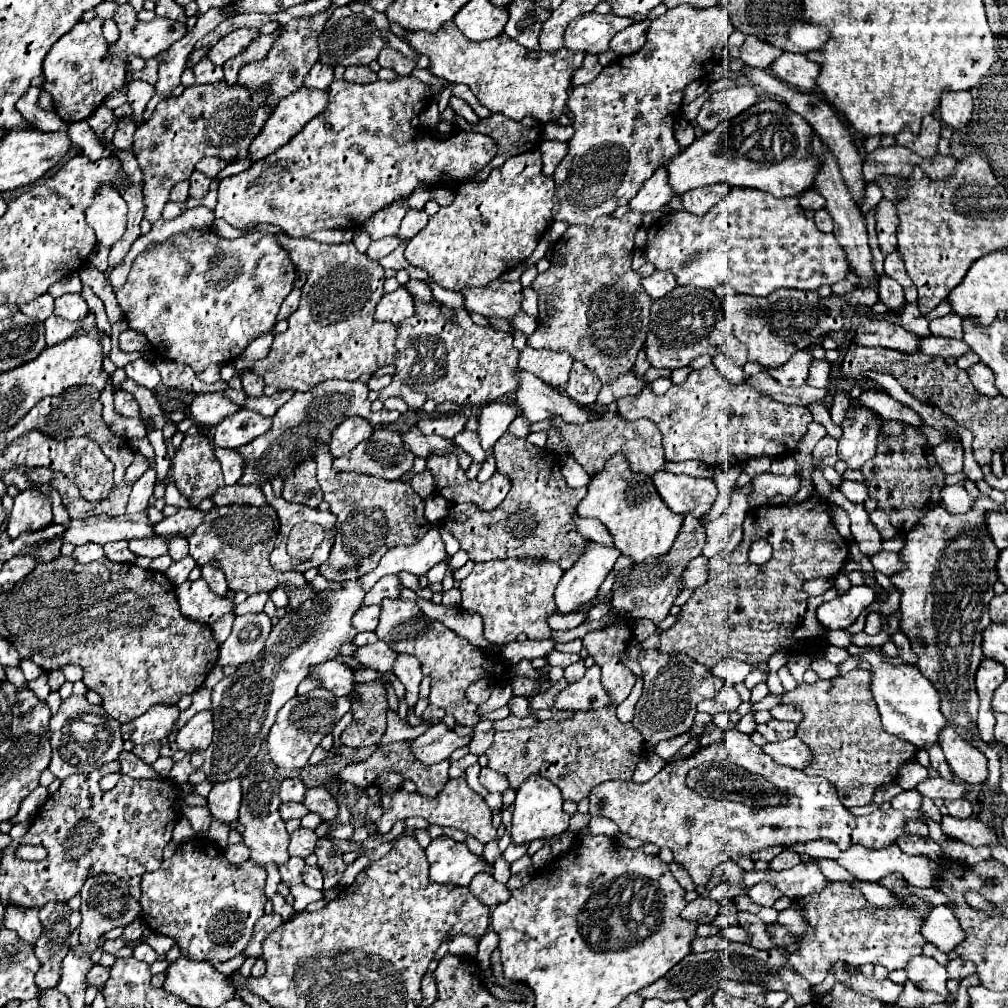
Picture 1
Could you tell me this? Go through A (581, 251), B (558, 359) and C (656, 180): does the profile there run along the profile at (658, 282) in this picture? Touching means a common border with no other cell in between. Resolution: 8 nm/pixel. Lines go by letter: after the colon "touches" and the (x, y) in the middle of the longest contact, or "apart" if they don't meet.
A: touches (644, 290)
B: apart
C: apart

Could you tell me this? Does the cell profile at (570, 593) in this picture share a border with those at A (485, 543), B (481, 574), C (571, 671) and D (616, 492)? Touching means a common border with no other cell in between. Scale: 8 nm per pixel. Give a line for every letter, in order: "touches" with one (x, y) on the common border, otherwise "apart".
A: touches (578, 558)
B: touches (554, 592)
C: apart
D: touches (617, 548)

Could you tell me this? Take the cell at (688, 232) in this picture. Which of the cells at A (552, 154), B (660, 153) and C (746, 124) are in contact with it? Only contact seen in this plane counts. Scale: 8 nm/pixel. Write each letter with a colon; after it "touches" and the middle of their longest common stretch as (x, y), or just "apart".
A: apart
B: apart
C: touches (764, 191)

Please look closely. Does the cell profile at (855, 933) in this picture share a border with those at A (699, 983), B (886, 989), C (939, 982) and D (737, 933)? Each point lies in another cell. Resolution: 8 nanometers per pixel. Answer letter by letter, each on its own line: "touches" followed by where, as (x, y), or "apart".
A: touches (791, 966)
B: touches (834, 962)
C: touches (911, 959)
D: apart

